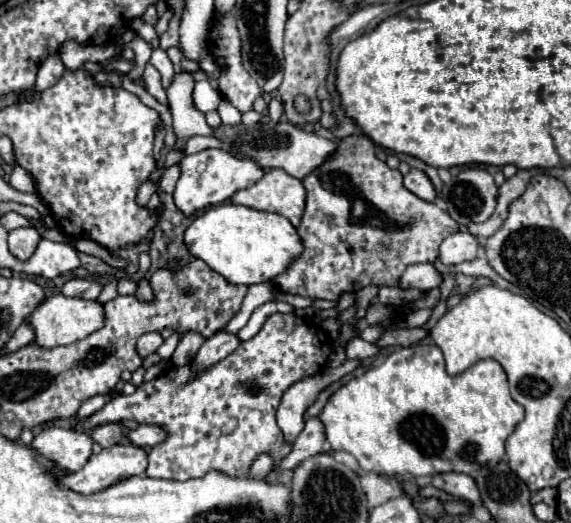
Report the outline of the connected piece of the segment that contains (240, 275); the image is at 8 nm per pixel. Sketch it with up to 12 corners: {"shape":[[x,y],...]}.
{"shape":[[208,208],[184,242],[228,282],[274,280],[304,252],[288,218]]}

